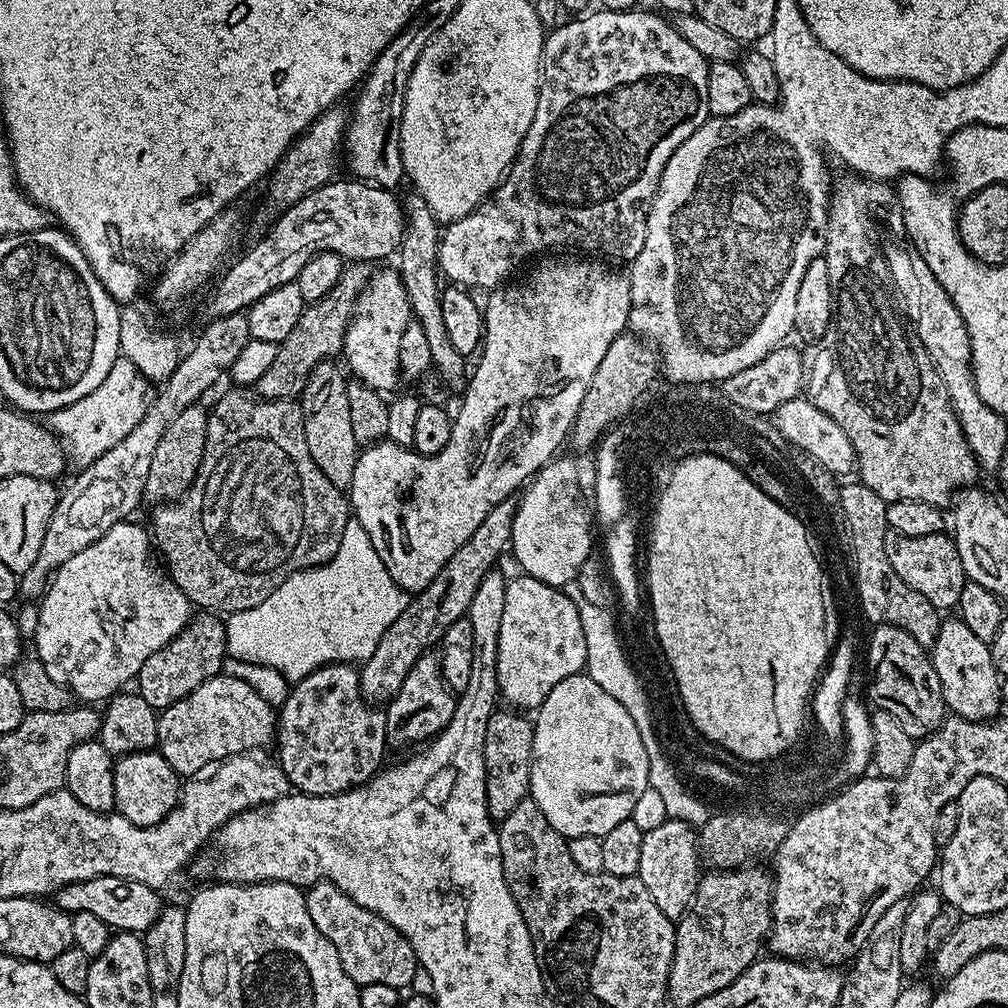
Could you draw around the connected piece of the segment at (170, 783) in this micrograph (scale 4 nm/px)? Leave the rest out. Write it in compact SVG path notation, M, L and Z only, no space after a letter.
M159 751L131 752L113 763L115 811L141 830L166 818L180 800L181 777Z

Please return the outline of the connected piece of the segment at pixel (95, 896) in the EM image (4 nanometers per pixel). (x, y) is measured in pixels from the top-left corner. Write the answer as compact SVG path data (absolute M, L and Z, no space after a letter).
M99 876L89 880L79 880L68 884L55 893L56 907L66 913L89 912L94 918L102 918L109 929L122 932L142 934L150 926L154 926L154 918L158 918L162 901L157 889L146 886L142 882L134 882L121 876Z

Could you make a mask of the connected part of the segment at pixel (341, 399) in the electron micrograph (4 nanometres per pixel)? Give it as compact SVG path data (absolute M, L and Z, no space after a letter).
M323 360L318 366L314 366L302 393L302 407L306 446L310 446L310 458L314 458L314 466L318 466L318 470L322 470L326 478L330 478L335 488L348 490L352 487L358 446L354 429L350 426L349 381L344 380L345 373L341 365L337 364L332 360Z

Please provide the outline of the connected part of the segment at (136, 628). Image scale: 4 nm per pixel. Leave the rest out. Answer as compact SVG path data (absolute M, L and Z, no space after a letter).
M121 522L114 525L110 530L106 530L106 534L102 538L98 538L98 542L86 546L86 550L78 550L78 554L74 554L74 558L70 558L70 562L66 562L56 571L55 576L52 577L49 583L47 592L44 593L38 604L40 617L38 618L38 630L34 637L34 643L36 643L35 655L43 664L48 666L48 671L57 680L68 685L73 697L80 702L96 702L92 700L100 700L99 702L107 701L123 689L120 688L123 684L128 684L131 680L133 683L139 677L146 658L150 658L150 654L162 650L162 646L170 643L187 626L194 612L194 606L186 598L186 594L182 594L180 587L174 583L172 577L168 575L167 571L159 563L156 565L152 561L154 548L150 543L149 533L145 529L144 533L136 524L128 523L132 522Z

